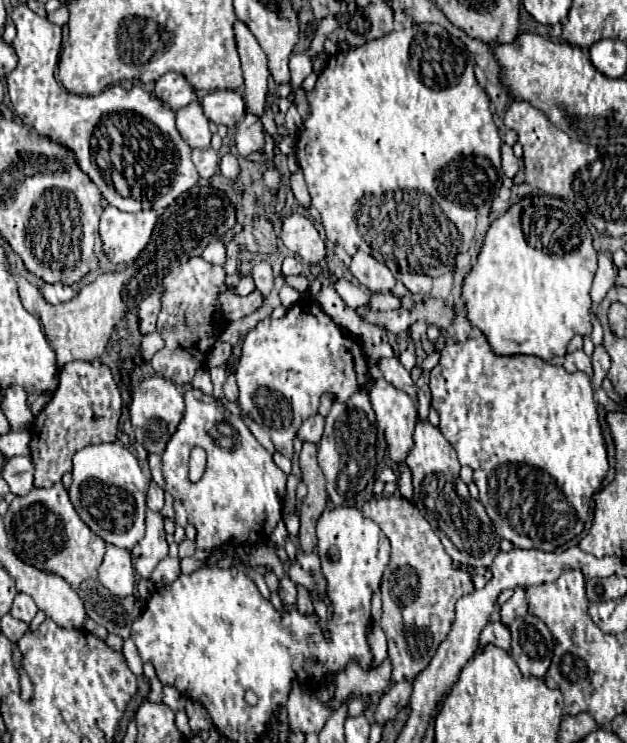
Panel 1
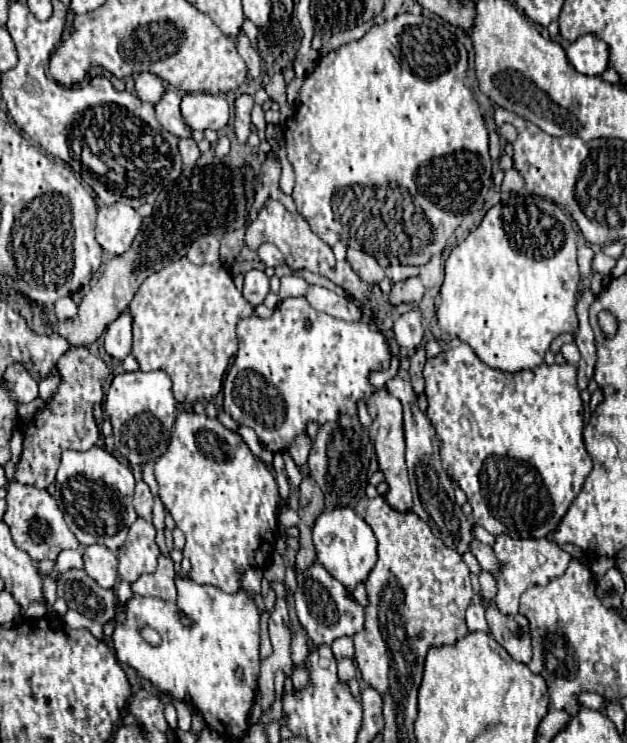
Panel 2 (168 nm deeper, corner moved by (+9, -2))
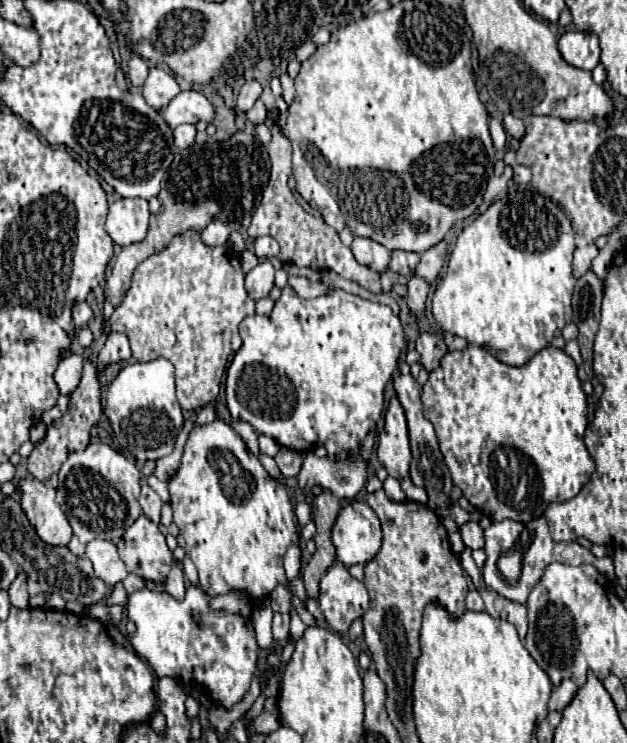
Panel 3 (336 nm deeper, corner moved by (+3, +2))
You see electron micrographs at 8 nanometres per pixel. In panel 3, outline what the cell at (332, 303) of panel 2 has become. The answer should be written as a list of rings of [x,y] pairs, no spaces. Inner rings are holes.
[[[294,275],[288,277],[288,287],[302,299],[312,299],[312,297],[318,297],[318,295],[324,295],[326,291],[330,291],[330,287],[322,281],[312,283],[306,277],[294,277]]]

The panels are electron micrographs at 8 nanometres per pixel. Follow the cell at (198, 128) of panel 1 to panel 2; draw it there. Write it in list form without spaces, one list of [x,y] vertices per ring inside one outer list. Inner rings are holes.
[[[168,89],[164,99],[154,109],[156,109],[158,123],[166,131],[170,131],[172,135],[182,139],[182,137],[192,137],[192,129],[186,125],[182,113],[180,113],[180,103],[182,103],[180,93],[176,93],[174,89]]]

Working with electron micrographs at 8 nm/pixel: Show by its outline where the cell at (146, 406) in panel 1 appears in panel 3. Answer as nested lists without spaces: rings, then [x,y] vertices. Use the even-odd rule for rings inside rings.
[[[168,359],[126,365],[110,383],[104,413],[110,419],[118,445],[140,463],[172,453],[176,437],[184,425],[184,415],[174,391],[174,367]]]

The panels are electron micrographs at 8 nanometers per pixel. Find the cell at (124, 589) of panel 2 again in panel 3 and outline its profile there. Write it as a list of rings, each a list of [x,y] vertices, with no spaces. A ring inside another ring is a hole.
[[[118,583],[112,593],[106,597],[106,605],[124,605],[126,603],[126,591],[124,591],[124,585]]]

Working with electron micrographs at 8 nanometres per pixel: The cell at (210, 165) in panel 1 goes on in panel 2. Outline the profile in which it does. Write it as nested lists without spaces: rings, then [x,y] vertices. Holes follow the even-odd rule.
[[[180,139],[180,155],[186,167],[194,167],[200,159],[200,149],[194,139]]]

